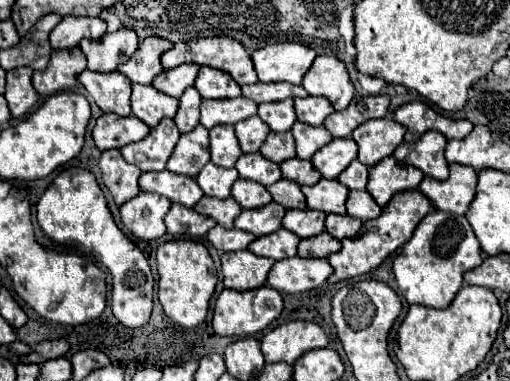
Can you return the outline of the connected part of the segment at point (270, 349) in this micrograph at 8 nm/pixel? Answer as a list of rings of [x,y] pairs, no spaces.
[[[295,320],[267,332],[261,340],[261,352],[265,362],[295,364],[301,354],[315,348],[325,348],[327,342],[329,340],[319,324]]]

